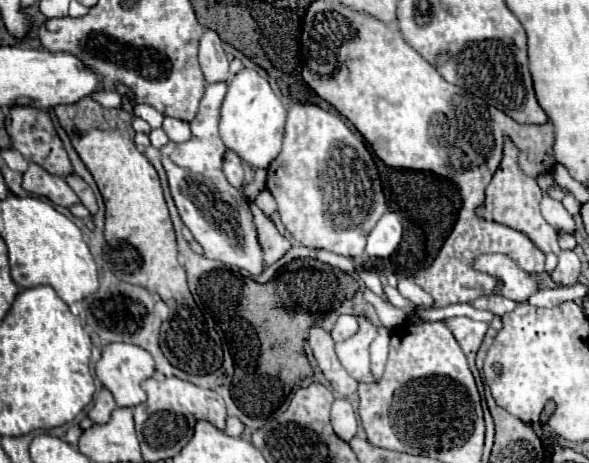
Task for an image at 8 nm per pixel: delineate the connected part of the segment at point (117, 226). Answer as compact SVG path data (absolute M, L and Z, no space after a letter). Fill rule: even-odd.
M85 98L85 102L69 104L69 106L55 106L55 114L59 124L65 128L67 136L71 138L73 148L77 150L79 158L91 172L91 176L97 182L97 188L103 196L105 202L105 258L102 253L103 262L107 262L109 270L123 282L147 288L149 292L159 294L159 298L169 306L171 318L161 326L161 338L159 346L165 358L179 370L187 374L213 374L221 368L223 364L223 350L221 350L221 340L215 330L201 330L203 328L203 318L197 310L197 304L187 288L187 278L185 270L177 262L177 242L175 242L175 230L169 218L169 210L165 206L163 190L159 184L159 176L155 168L149 164L149 160L135 148L135 130L131 128L131 118L133 114L125 112L123 108L103 108L99 102L93 98Z

